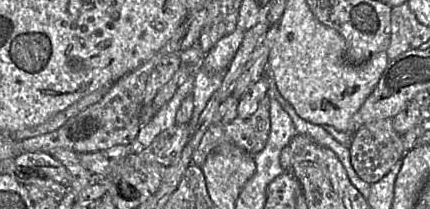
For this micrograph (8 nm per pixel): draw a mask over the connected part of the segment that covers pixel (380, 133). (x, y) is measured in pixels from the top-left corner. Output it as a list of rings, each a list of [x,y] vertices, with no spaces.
[[[393,118],[373,120],[353,134],[351,163],[358,176],[369,184],[381,180],[406,151],[393,128]]]

